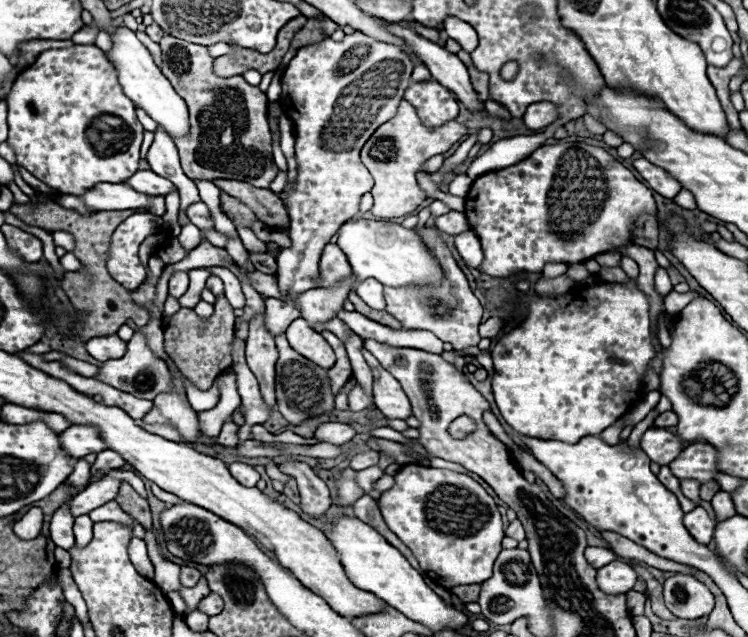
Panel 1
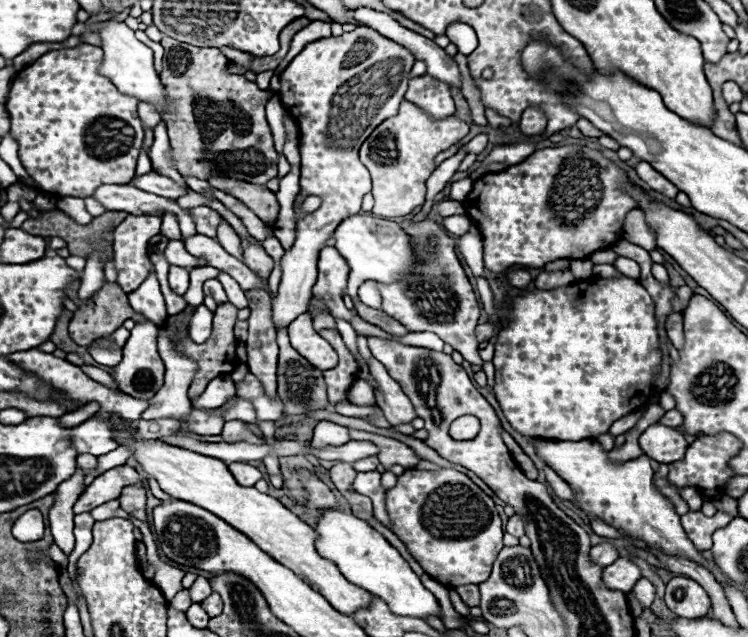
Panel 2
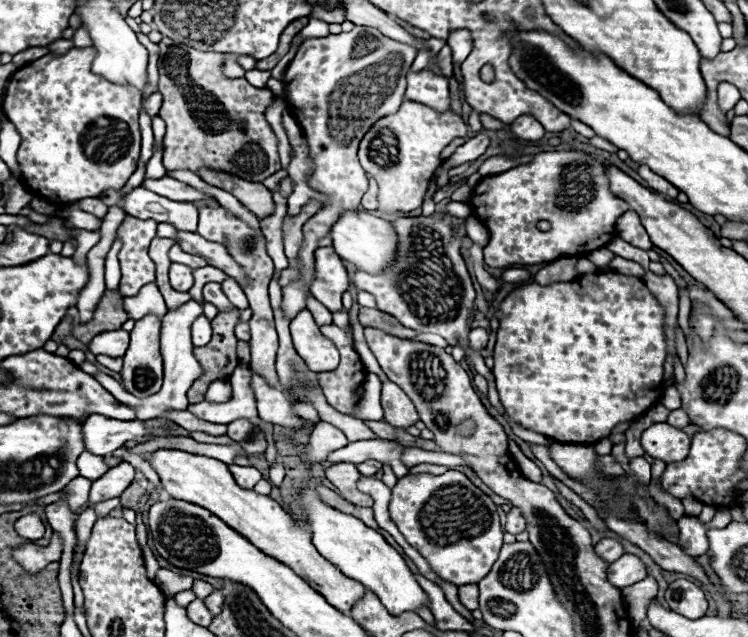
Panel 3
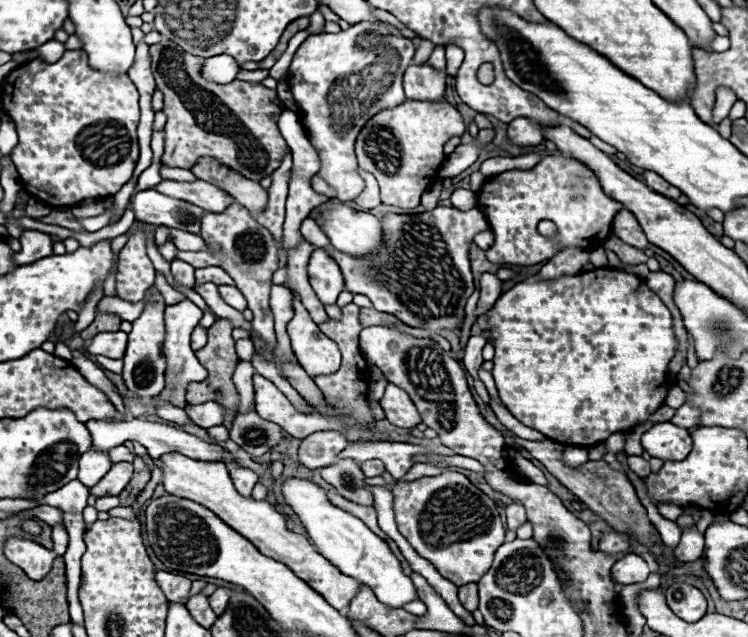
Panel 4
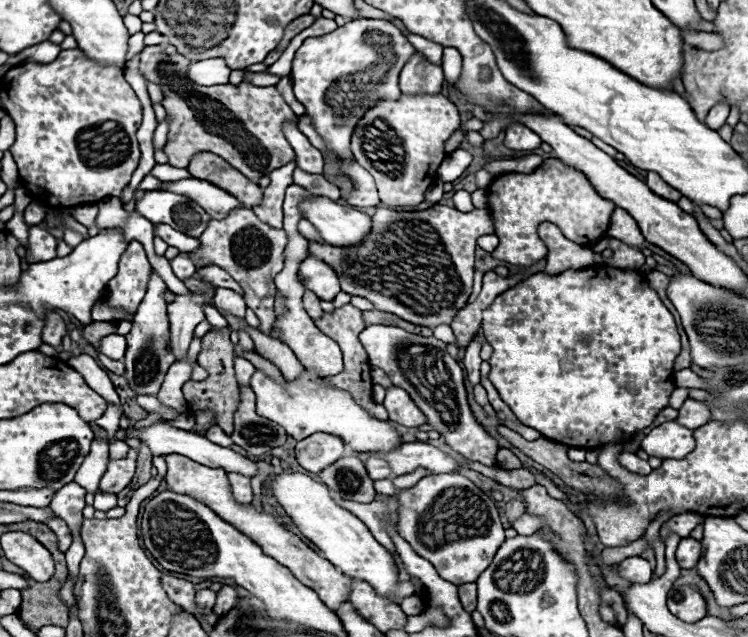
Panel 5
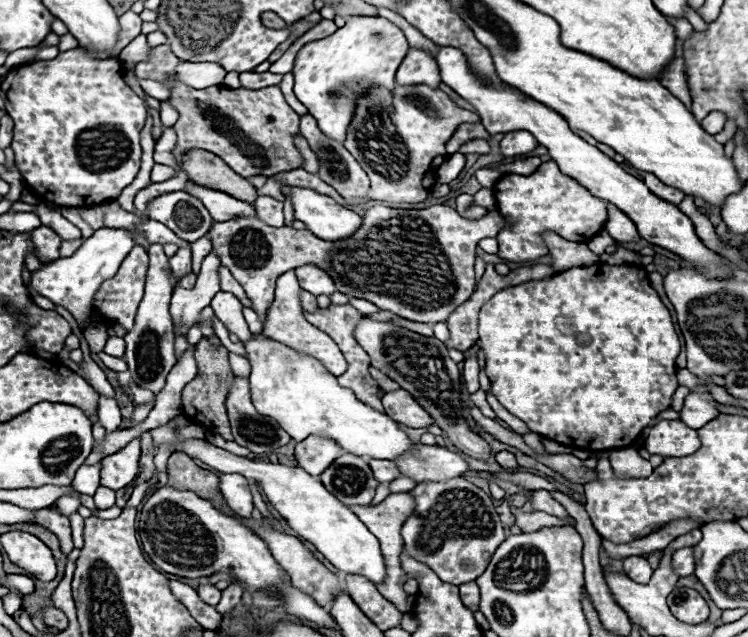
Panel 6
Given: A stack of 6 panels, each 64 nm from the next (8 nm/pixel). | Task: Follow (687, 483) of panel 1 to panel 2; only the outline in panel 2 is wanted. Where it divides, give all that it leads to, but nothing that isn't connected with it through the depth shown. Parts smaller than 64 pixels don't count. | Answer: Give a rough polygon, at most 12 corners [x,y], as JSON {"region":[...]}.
{"region":[[686,487],[680,491],[689,511],[699,511],[704,503],[700,490]]}

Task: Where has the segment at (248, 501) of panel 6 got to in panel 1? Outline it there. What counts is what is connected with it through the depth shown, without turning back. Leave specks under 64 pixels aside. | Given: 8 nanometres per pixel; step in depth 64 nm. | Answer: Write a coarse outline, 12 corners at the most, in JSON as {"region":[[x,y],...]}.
{"region":[[232,462],[230,474],[242,486],[256,486],[260,474],[254,466]]}

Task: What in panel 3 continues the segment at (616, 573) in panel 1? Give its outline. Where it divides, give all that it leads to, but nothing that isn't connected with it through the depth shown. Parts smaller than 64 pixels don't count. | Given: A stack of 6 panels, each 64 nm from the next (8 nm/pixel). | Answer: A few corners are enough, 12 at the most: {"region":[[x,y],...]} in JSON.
{"region":[[624,554],[608,568],[608,580],[626,588],[646,578],[642,560]]}

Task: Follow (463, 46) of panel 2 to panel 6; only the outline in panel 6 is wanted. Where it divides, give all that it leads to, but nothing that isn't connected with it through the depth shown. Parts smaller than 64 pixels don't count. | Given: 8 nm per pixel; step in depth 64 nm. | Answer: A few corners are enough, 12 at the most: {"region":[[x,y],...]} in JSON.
{"region":[[438,46],[442,82],[490,134],[528,130],[638,234],[710,278],[728,268],[690,218],[584,142],[548,106],[486,86],[464,52]]}

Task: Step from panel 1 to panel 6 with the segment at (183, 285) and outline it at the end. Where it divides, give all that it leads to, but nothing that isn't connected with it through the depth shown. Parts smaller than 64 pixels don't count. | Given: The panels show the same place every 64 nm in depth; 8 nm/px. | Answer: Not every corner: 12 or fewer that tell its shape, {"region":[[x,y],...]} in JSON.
{"region":[[190,246],[170,258],[170,268],[178,278],[192,272]]}

